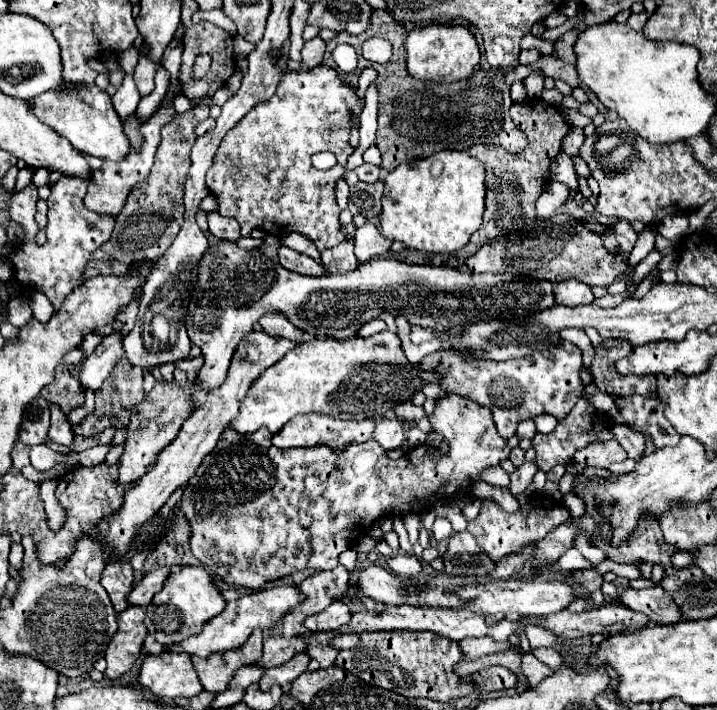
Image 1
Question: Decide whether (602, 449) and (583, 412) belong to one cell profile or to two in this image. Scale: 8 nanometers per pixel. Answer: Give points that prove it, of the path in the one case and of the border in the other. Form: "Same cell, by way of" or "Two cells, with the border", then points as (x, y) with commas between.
Two cells, with the border (574, 462), (573, 458), (575, 452), (578, 452), (581, 448), (588, 446), (589, 444), (591, 444), (591, 442), (595, 442), (595, 440), (613, 438)

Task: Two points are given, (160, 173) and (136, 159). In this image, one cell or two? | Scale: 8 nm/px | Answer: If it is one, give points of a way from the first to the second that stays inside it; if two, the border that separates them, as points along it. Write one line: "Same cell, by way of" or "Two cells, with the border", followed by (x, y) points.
Two cells, with the border (116, 217), (122, 212), (131, 190), (135, 186), (147, 181), (154, 164), (155, 154), (161, 143), (163, 128), (175, 120), (178, 114)

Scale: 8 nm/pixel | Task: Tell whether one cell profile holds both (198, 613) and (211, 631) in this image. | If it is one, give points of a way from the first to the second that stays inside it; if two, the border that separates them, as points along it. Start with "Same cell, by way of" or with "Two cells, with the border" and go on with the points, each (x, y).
Two cells, with the border (164, 646), (181, 643), (183, 640), (198, 634), (213, 616), (218, 616), (225, 609), (226, 602)

